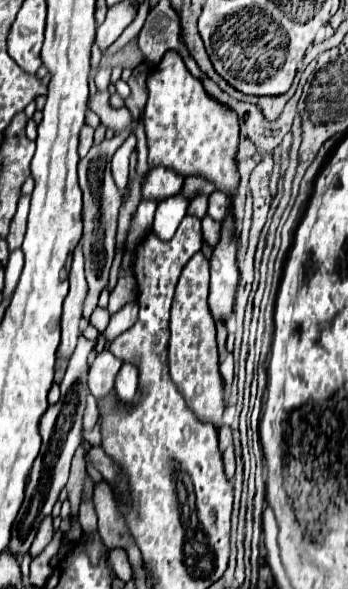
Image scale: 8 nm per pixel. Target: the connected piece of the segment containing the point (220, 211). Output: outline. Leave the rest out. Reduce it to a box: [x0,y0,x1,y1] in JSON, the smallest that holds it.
[208,190,228,222]

